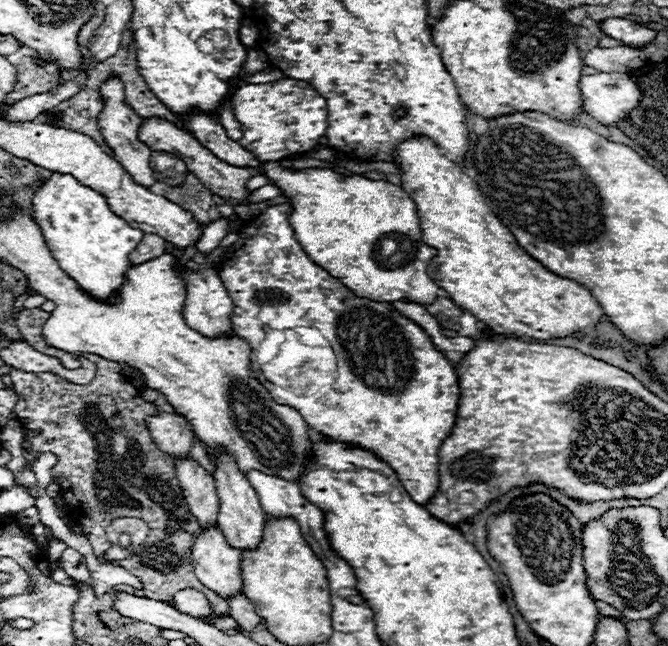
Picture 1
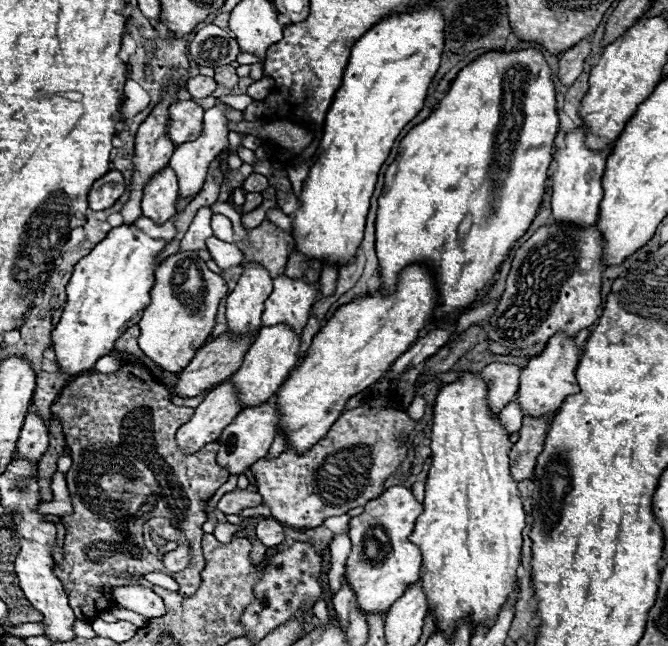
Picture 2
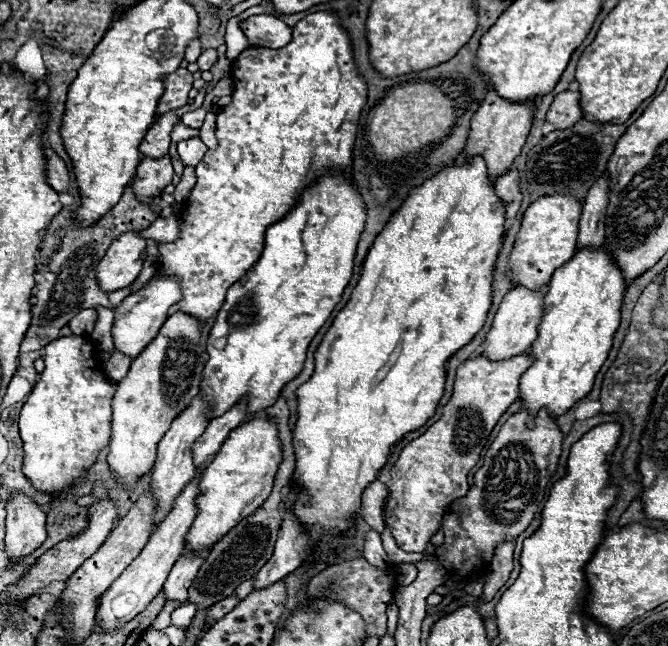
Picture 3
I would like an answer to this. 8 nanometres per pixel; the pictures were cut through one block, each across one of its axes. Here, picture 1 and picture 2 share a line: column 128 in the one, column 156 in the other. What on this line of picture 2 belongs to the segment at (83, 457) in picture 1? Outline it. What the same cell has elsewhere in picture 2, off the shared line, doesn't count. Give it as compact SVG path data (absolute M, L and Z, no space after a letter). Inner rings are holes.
M138 326L128 328L118 340L116 340L116 354L122 356L120 370L112 374L82 374L74 378L60 394L60 398L52 404L52 414L62 422L62 430L66 434L66 444L72 454L72 466L66 472L68 492L72 500L74 512L64 516L62 522L66 528L62 554L64 562L56 566L56 576L64 584L64 590L68 592L70 606L78 620L88 622L102 612L110 610L114 606L112 600L112 588L124 586L124 584L138 584L138 580L126 580L126 578L140 578L150 572L164 572L172 576L180 584L180 596L192 596L200 586L200 572L204 570L204 556L200 540L204 536L202 524L206 522L206 500L214 496L214 492L228 480L228 472L216 464L216 452L218 442L206 444L196 454L184 454L174 440L174 434L178 428L192 418L192 412L188 412L186 406L174 406L170 404L168 388L154 382L154 378L144 370L142 358L144 352L138 348ZM132 482L132 488L126 490L124 484ZM162 516L170 520L178 530L184 532L190 548L190 564L182 572L170 572L164 568L162 560L158 556L150 556L150 550L144 546L142 540L142 526L150 520Z

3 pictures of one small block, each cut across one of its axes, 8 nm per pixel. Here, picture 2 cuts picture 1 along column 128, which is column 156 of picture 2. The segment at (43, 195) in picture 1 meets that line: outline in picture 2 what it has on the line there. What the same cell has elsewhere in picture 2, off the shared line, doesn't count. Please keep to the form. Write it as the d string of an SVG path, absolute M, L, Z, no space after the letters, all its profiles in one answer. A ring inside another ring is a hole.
M140 216L130 226L112 228L112 232L84 256L66 284L66 306L60 322L52 330L52 348L58 368L76 376L78 372L92 370L96 360L114 350L114 342L128 328L130 320L138 318L150 302L150 288L154 284L154 270L160 264L156 254L174 238L176 228L172 220L154 224L150 218Z

